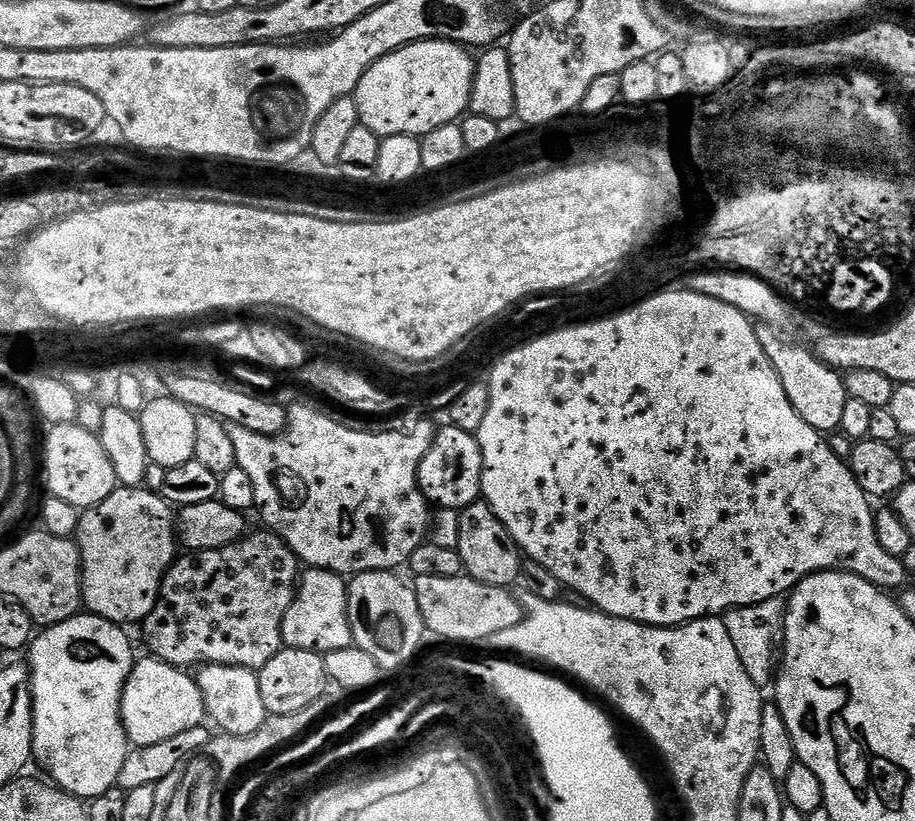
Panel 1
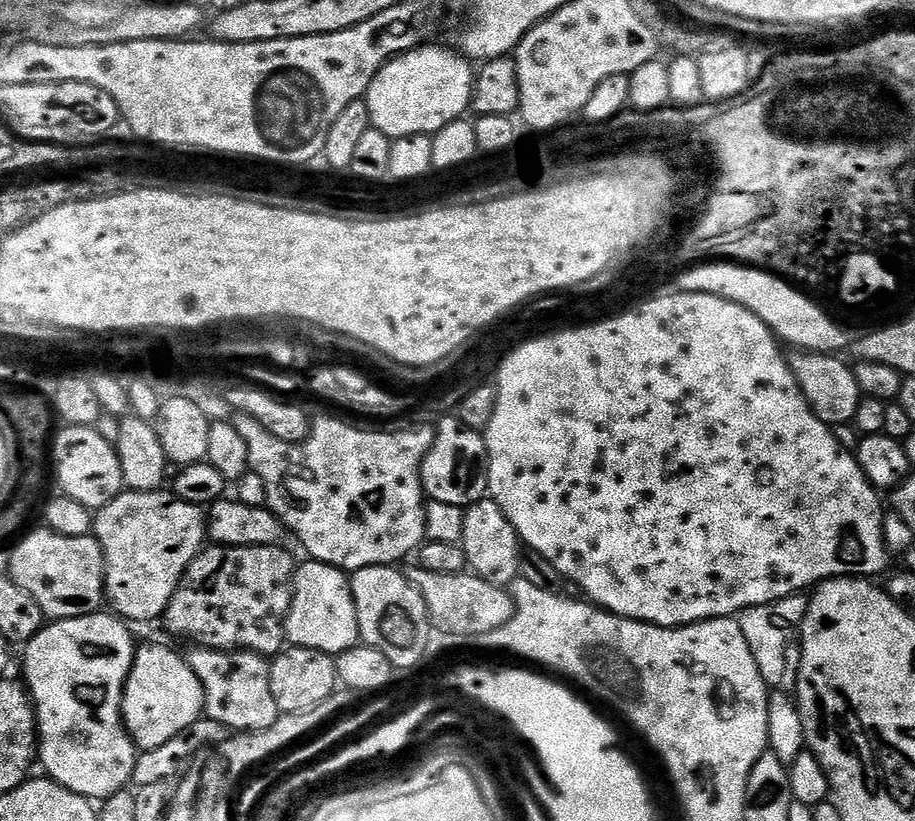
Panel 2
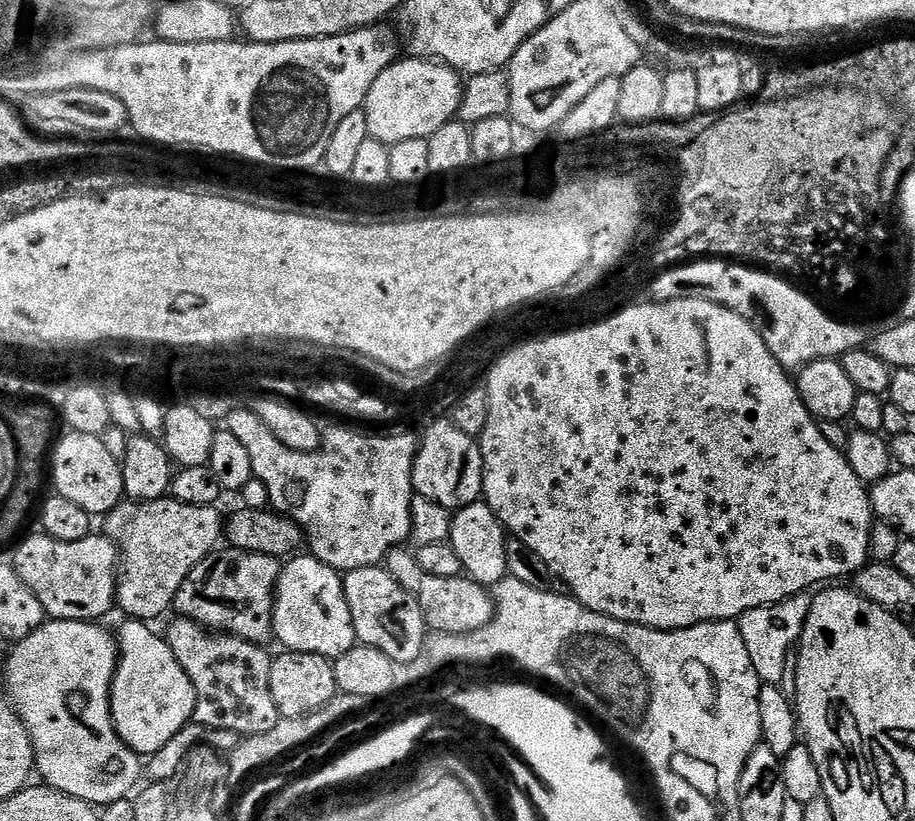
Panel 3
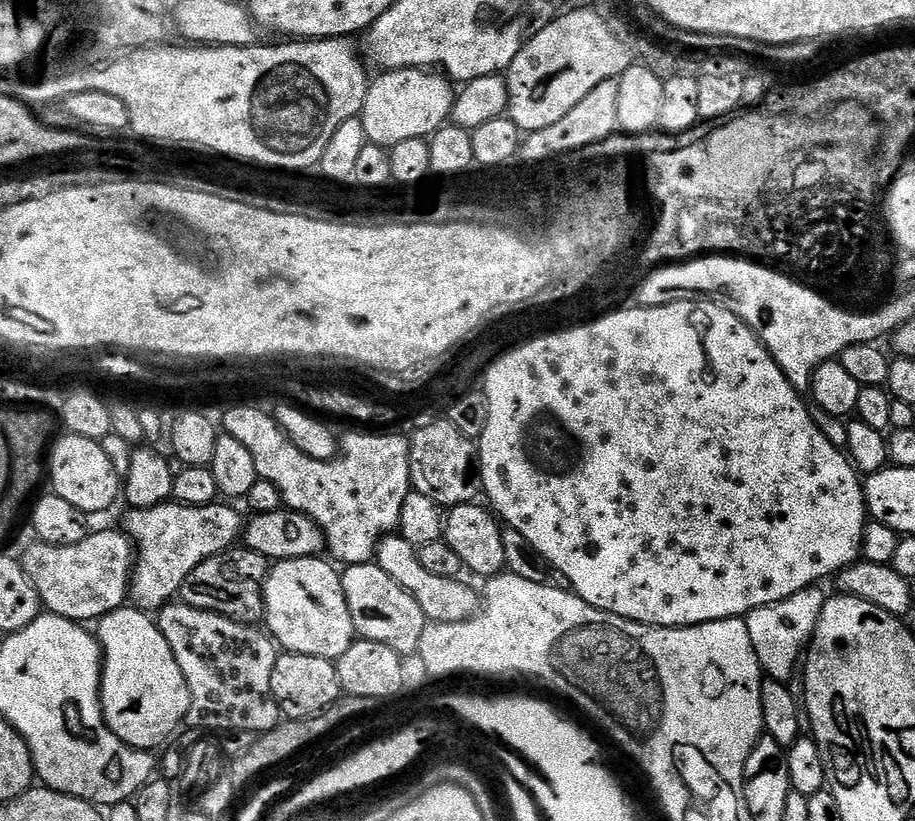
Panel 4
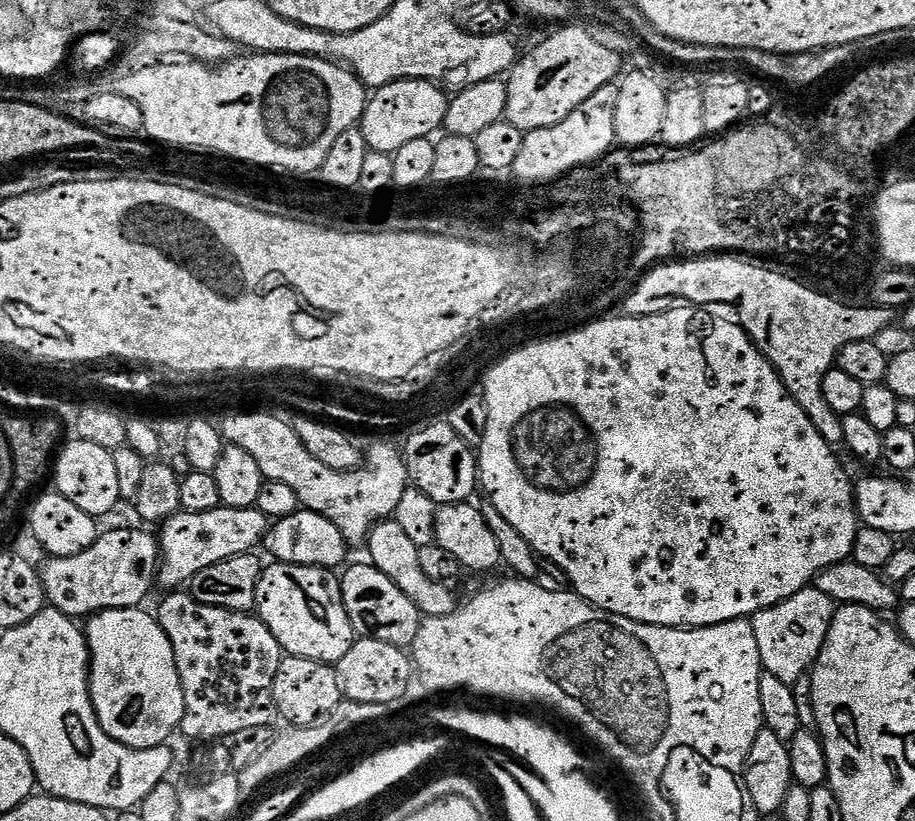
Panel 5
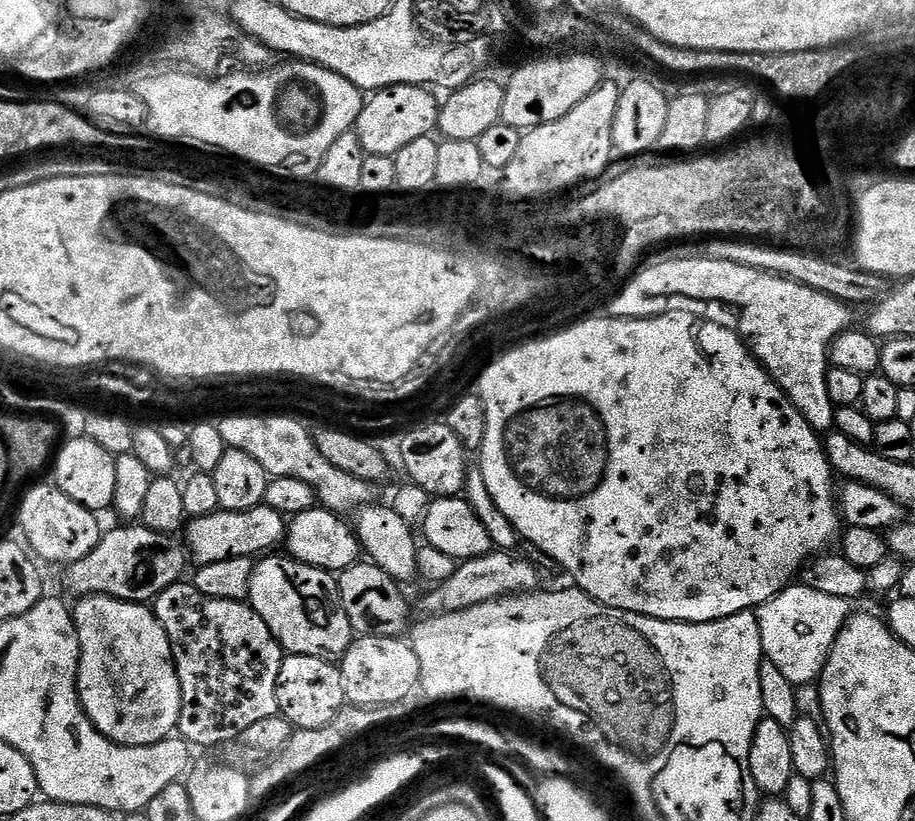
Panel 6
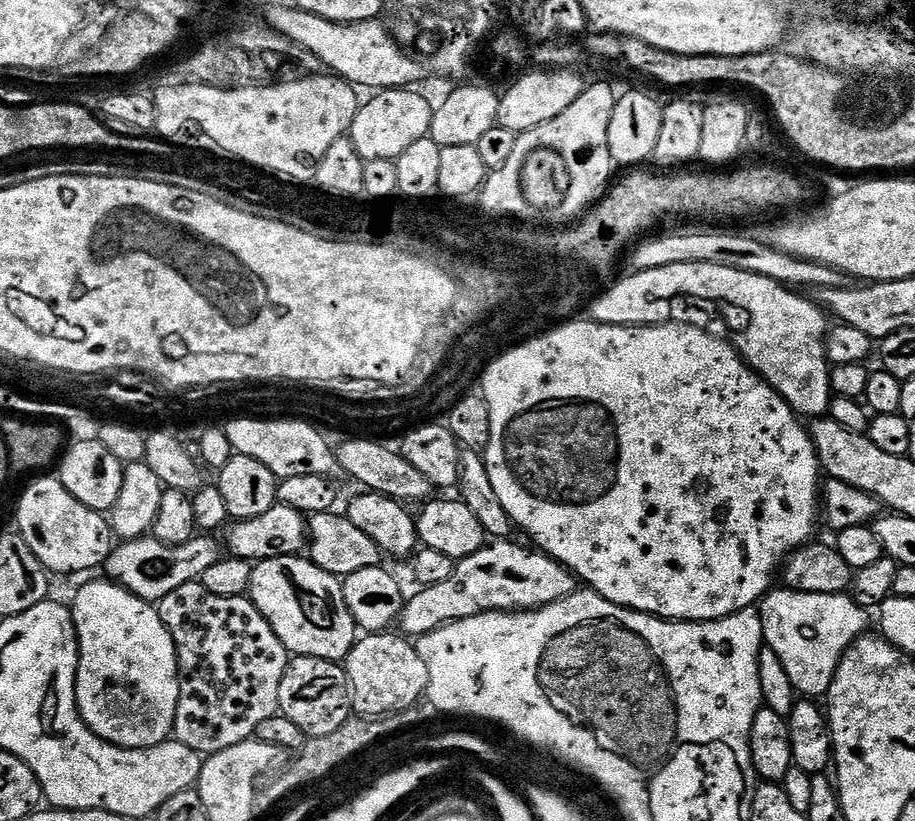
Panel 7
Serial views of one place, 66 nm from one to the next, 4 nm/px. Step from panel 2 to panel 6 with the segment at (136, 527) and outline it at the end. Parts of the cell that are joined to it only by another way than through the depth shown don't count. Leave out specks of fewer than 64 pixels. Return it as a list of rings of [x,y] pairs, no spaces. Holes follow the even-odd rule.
[[[265,503],[254,510],[242,512],[219,511],[206,514],[206,518],[188,520],[186,548],[197,565],[213,564],[230,558],[260,558],[285,543],[288,534],[288,520],[278,510],[268,508]]]

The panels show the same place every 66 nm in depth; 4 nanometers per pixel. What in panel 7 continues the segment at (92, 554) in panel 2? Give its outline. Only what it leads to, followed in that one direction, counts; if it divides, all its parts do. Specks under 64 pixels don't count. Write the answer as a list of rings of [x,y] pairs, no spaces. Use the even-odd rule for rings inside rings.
[[[152,534],[117,543],[108,555],[106,565],[107,579],[121,584],[130,594],[149,602],[167,601],[170,594],[178,590],[178,586],[186,586],[186,582],[197,582],[214,562],[222,559],[222,544],[210,534],[196,534],[185,544],[168,545],[158,541]]]

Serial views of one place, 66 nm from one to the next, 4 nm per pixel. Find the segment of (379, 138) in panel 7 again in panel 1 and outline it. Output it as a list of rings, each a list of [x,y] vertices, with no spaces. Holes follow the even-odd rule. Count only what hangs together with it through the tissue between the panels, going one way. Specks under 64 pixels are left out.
[[[419,40],[402,46],[362,74],[354,93],[360,124],[381,138],[398,134],[422,138],[438,126],[457,123],[469,111],[475,73],[473,53],[453,40]]]

